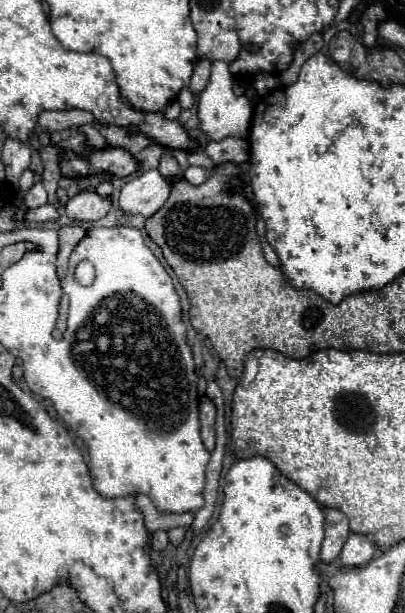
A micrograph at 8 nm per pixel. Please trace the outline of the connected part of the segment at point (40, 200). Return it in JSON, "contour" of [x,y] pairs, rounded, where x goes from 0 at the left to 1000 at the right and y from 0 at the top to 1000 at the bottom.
{"contour":[[[104,300],[79,303],[79,307],[59,316],[59,336],[64,336],[69,343],[99,339],[99,336],[109,336],[109,333],[114,333],[114,310],[109,310]]]}

